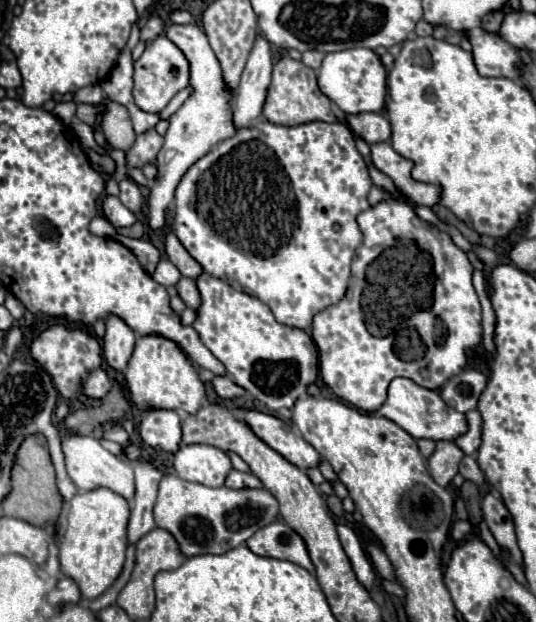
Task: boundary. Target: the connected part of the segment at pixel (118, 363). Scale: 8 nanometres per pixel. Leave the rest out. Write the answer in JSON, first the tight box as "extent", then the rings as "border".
{"extent":[103,315,135,371],"border":[[[115,315],[107,319],[107,333],[103,337],[103,359],[107,367],[125,371],[127,361],[135,347],[135,333]]]}

